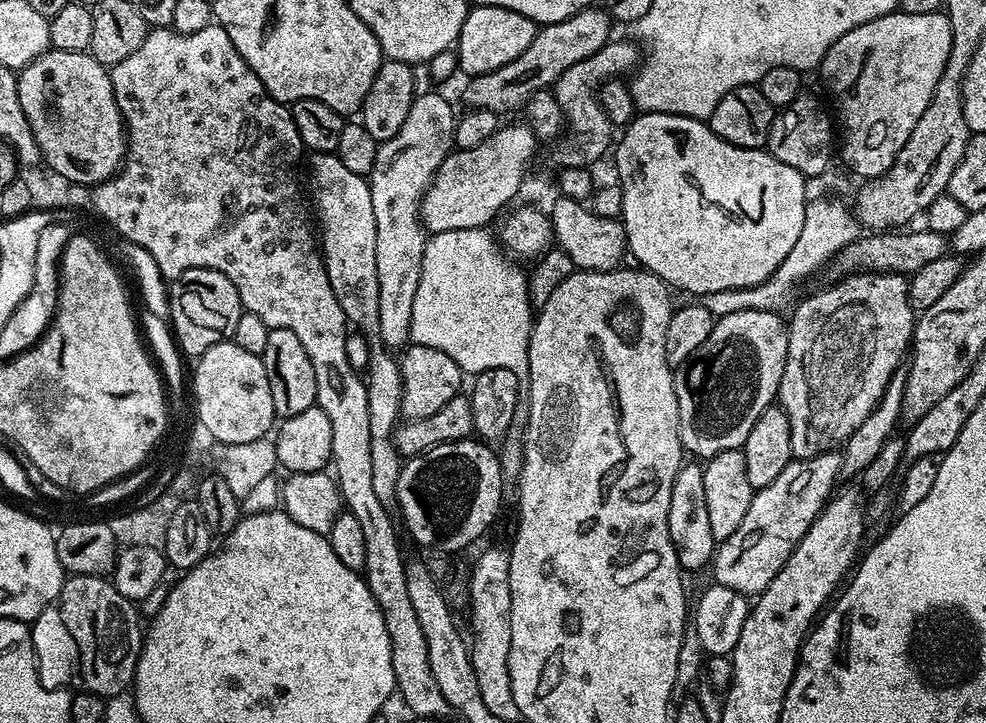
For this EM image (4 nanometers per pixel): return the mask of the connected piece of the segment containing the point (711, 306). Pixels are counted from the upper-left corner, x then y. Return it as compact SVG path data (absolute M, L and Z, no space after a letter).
M822 197L819 200L807 201L804 207L804 216L801 233L794 242L793 249L779 264L778 269L766 282L756 288L735 288L734 290L714 291L712 294L696 296L692 291L673 289L669 296L673 311L683 310L687 306L700 303L706 306L715 319L734 314L741 310L758 309L767 312L779 313L793 303L793 296L798 286L810 276L814 275L823 265L829 265L838 253L846 246L859 240L862 228L855 215L840 202Z

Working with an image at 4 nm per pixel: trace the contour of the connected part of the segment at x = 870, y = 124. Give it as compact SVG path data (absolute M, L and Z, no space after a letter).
M899 10L874 18L838 38L826 58L820 63L818 75L824 79L826 87L832 91L836 104L840 107L840 116L844 119L844 132L848 141L844 144L844 160L863 178L881 176L894 166L898 150L906 146L906 138L918 126L922 110L930 106L934 95L934 86L942 78L946 58L950 58L952 31L947 15L943 11L934 14L906 14Z

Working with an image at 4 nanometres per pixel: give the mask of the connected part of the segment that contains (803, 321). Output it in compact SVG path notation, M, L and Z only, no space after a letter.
M858 272L854 276L845 276L835 281L833 288L824 288L813 296L808 296L800 305L795 305L796 313L788 324L788 357L782 374L782 382L778 393L779 407L790 418L790 442L792 443L793 457L805 460L811 456L817 456L823 452L839 449L845 440L866 422L866 418L878 406L890 378L905 363L906 355L909 353L914 331L914 313L912 303L908 301L908 280L899 272Z

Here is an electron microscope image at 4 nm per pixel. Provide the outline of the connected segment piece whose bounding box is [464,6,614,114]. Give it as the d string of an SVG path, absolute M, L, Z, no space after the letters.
M599 6L583 8L578 14L562 22L543 25L537 31L534 42L530 42L530 46L526 46L526 51L518 54L514 62L506 62L506 66L490 70L490 74L474 76L467 81L468 85L464 88L467 107L485 108L500 114L514 111L520 103L523 105L529 98L535 97L537 92L551 89L556 79L566 70L570 70L574 62L590 58L590 54L597 52L603 44L607 44L613 35L612 27L614 24L607 11Z

